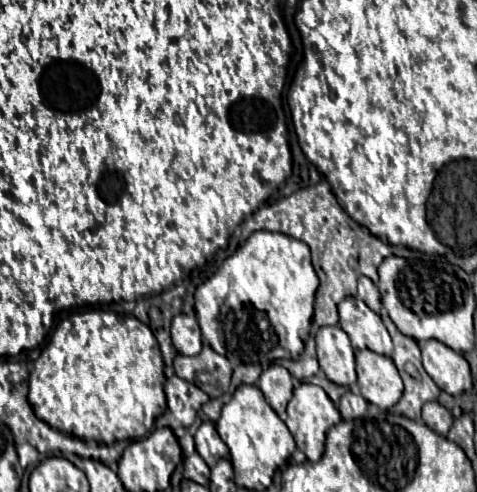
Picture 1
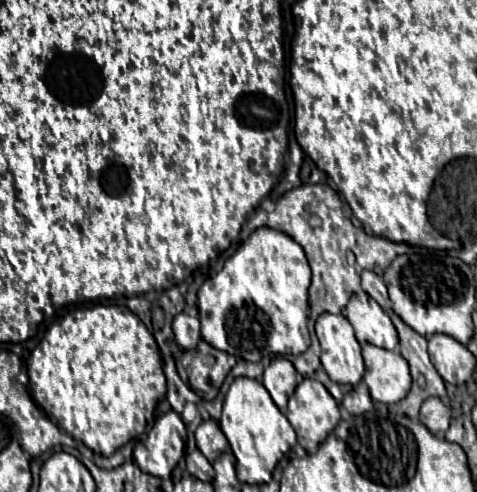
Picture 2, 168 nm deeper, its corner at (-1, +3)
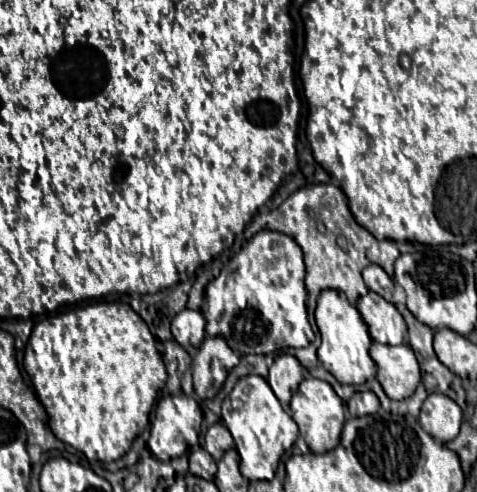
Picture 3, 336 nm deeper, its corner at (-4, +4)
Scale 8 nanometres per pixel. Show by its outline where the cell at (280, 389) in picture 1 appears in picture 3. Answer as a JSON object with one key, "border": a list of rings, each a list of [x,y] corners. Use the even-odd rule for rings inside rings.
{"border":[[[279,354],[269,366],[267,382],[285,410],[289,410],[289,400],[297,390],[297,386],[301,384],[301,380],[303,380],[303,366],[291,354]]]}

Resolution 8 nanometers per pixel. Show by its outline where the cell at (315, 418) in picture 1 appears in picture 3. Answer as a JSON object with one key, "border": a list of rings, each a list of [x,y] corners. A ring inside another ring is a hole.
{"border":[[[307,378],[299,384],[297,392],[291,398],[291,418],[299,426],[299,436],[307,442],[307,446],[315,454],[329,452],[339,444],[339,434],[345,422],[345,404],[327,382],[317,378]]]}

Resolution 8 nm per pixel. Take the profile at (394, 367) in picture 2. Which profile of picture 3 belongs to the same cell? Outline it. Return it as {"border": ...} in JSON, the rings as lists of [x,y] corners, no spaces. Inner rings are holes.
{"border":[[[373,342],[369,356],[377,364],[377,380],[391,400],[409,398],[421,382],[421,370],[407,344],[389,346]]]}

